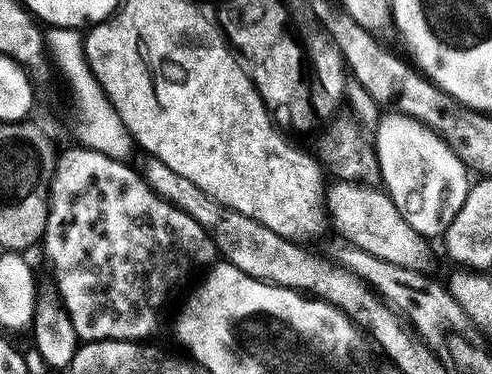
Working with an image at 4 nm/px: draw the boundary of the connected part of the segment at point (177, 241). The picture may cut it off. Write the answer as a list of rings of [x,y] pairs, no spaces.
[[[76,149],[60,155],[59,177],[43,239],[45,254],[53,260],[59,276],[57,290],[62,305],[82,343],[148,339],[145,337],[157,330],[157,309],[184,284],[185,277],[196,266],[206,265],[205,253],[211,250],[207,231],[189,214],[158,195],[127,164],[104,154]]]

